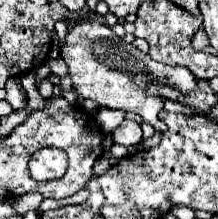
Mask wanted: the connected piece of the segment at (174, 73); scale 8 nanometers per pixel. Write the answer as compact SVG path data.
M101 22L75 24L65 38L65 44L61 48L61 58L69 68L73 90L81 98L95 100L99 106L105 108L119 108L125 112L133 112L151 126L155 124L155 118L159 118L157 114L163 108L163 98L143 94L143 86L147 84L147 80L155 80L157 76L161 78L161 74L165 74L173 82L181 82L181 90L185 92L191 92L197 84L195 76L187 68L165 66L161 62L155 62L149 54L137 50L133 44L115 36L113 30Z

